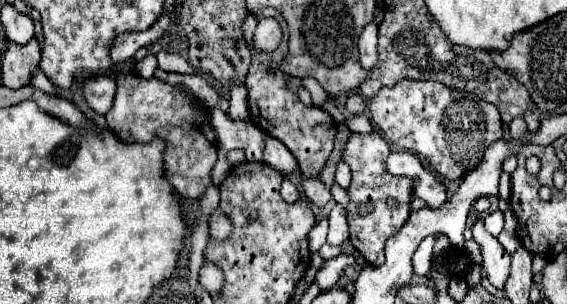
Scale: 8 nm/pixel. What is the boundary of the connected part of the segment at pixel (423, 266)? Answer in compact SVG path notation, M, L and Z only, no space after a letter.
M428 236L426 240L422 240L414 252L412 258L412 268L414 274L420 278L426 278L430 272L430 264L432 264L432 248L434 248L434 236Z

